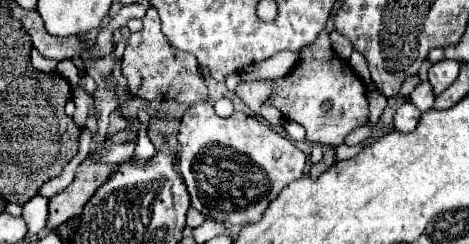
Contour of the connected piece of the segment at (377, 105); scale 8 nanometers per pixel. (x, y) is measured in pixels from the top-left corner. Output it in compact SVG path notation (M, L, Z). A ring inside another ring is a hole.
M369 86L369 104L371 104L371 112L369 112L369 126L377 124L379 116L383 114L383 108L387 106L387 98L383 94L379 94L375 90L375 86Z

